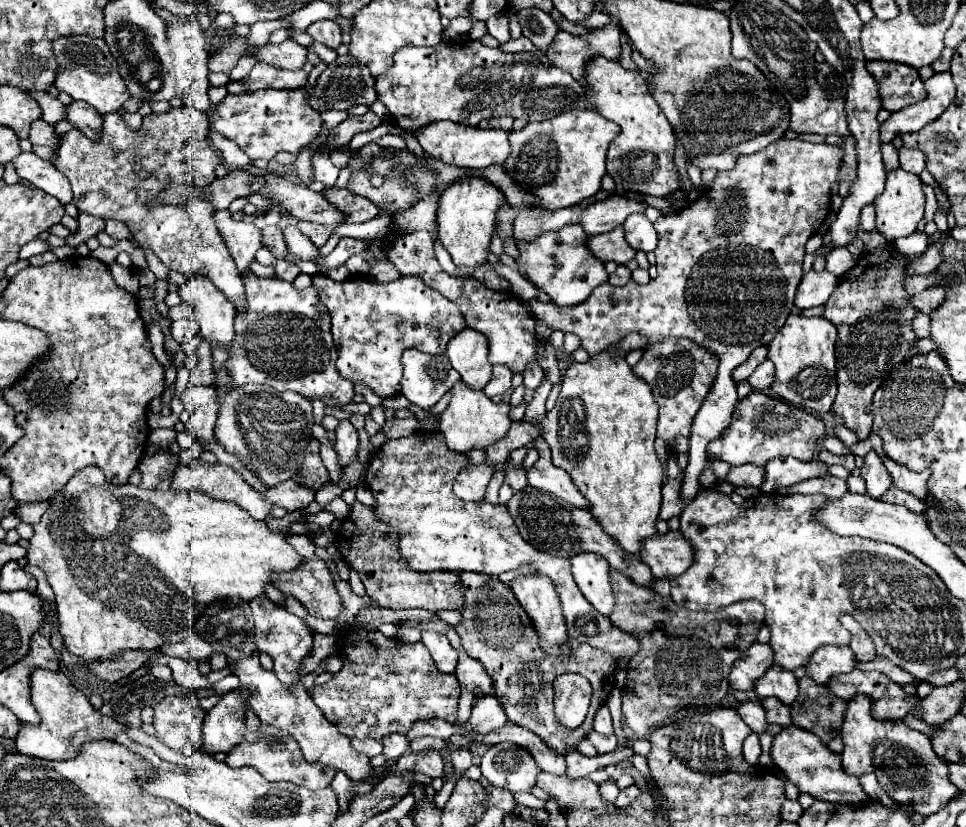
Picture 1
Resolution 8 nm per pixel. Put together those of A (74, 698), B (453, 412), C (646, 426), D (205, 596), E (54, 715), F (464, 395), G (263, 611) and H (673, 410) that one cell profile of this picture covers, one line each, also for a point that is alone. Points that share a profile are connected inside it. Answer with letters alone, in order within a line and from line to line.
A E
B F
C
D
G
H

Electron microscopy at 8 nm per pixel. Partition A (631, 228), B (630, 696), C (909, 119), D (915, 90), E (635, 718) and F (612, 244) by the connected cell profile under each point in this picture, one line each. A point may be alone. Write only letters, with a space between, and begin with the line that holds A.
A
B E
C
D
F

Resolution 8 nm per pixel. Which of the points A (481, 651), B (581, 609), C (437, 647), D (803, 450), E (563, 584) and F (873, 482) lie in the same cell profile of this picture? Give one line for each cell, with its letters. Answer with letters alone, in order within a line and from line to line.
A
B E
C
D
F

